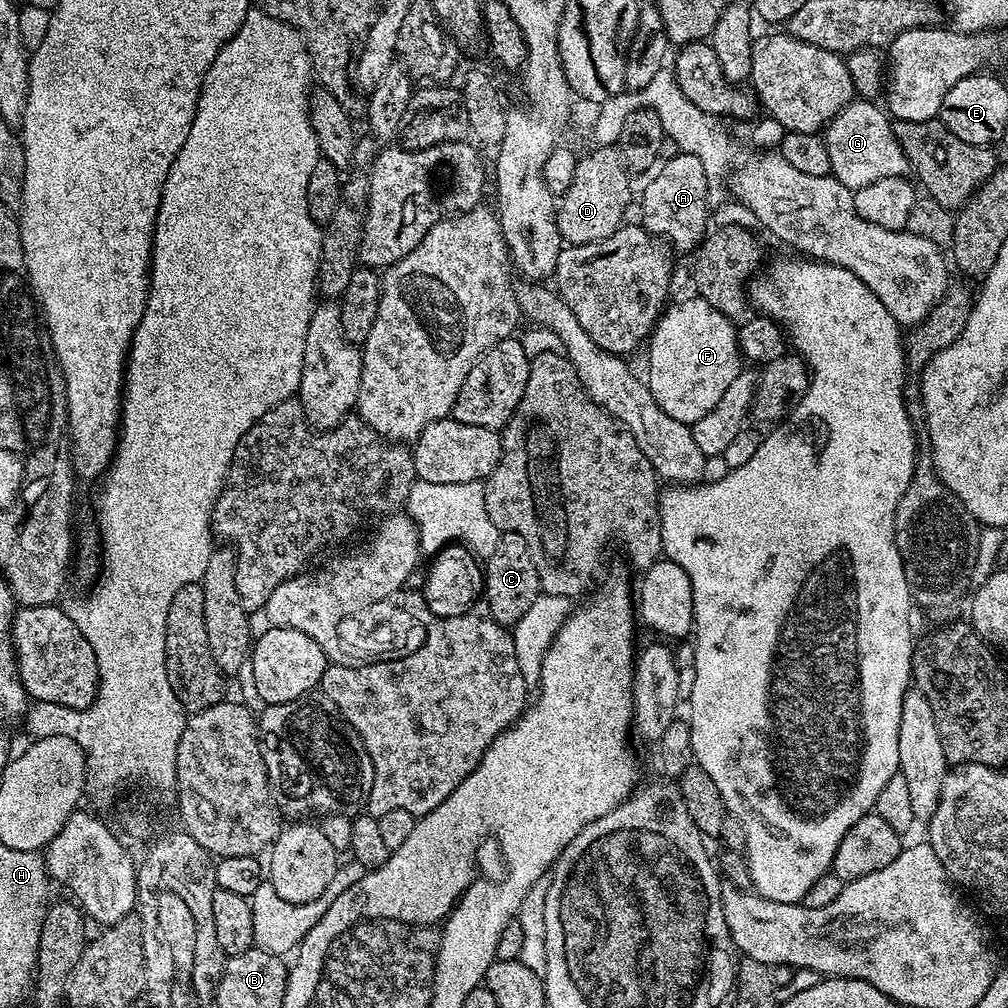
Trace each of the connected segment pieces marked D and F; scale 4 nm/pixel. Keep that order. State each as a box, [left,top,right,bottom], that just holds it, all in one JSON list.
[[556,146,632,245],[646,297,742,426]]

